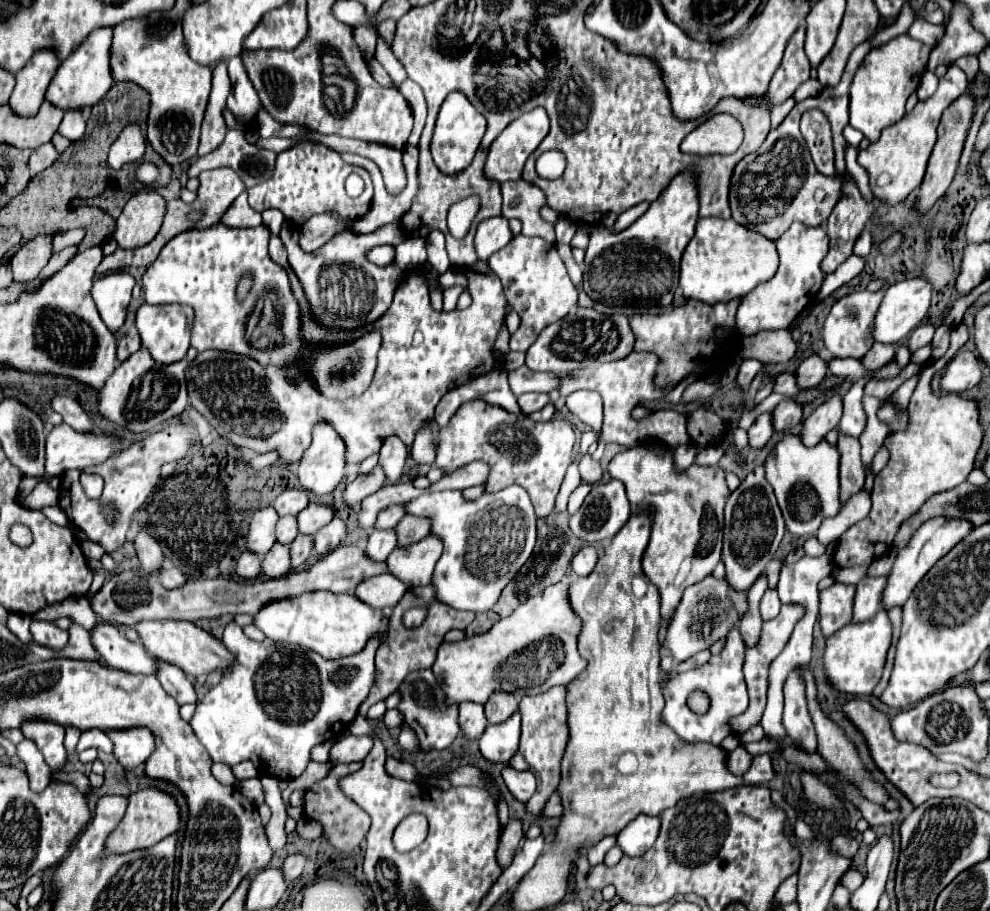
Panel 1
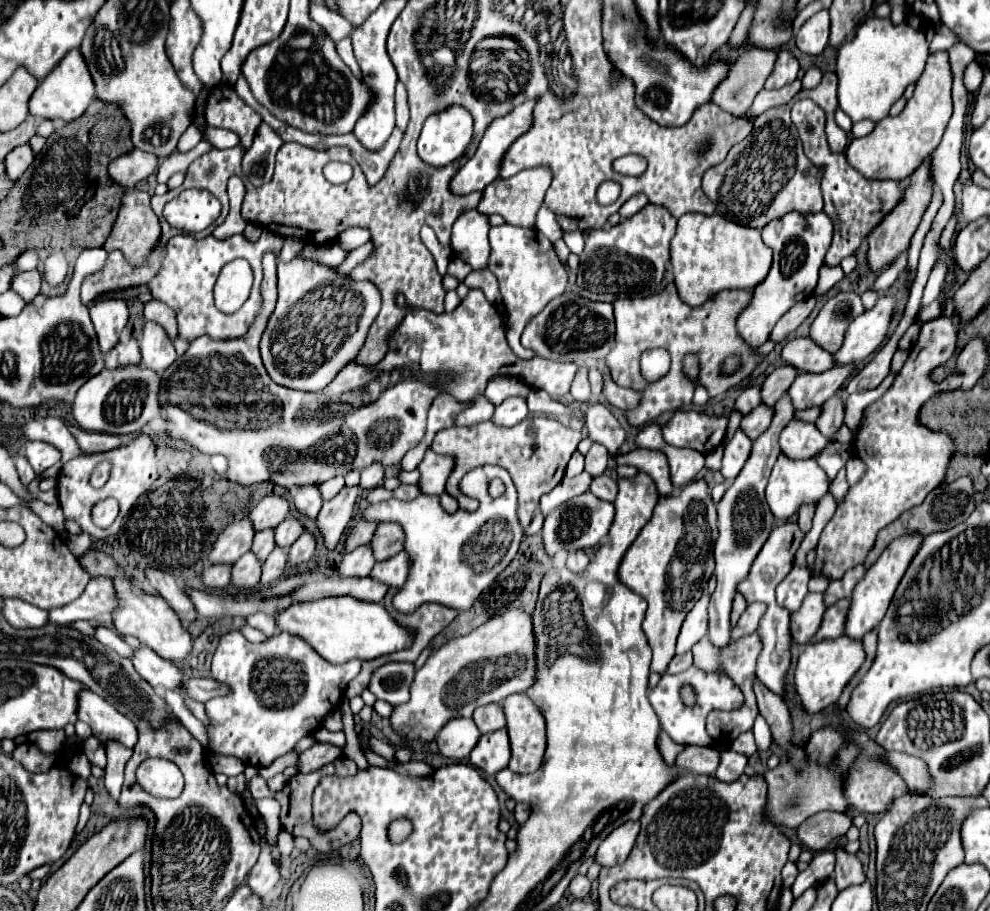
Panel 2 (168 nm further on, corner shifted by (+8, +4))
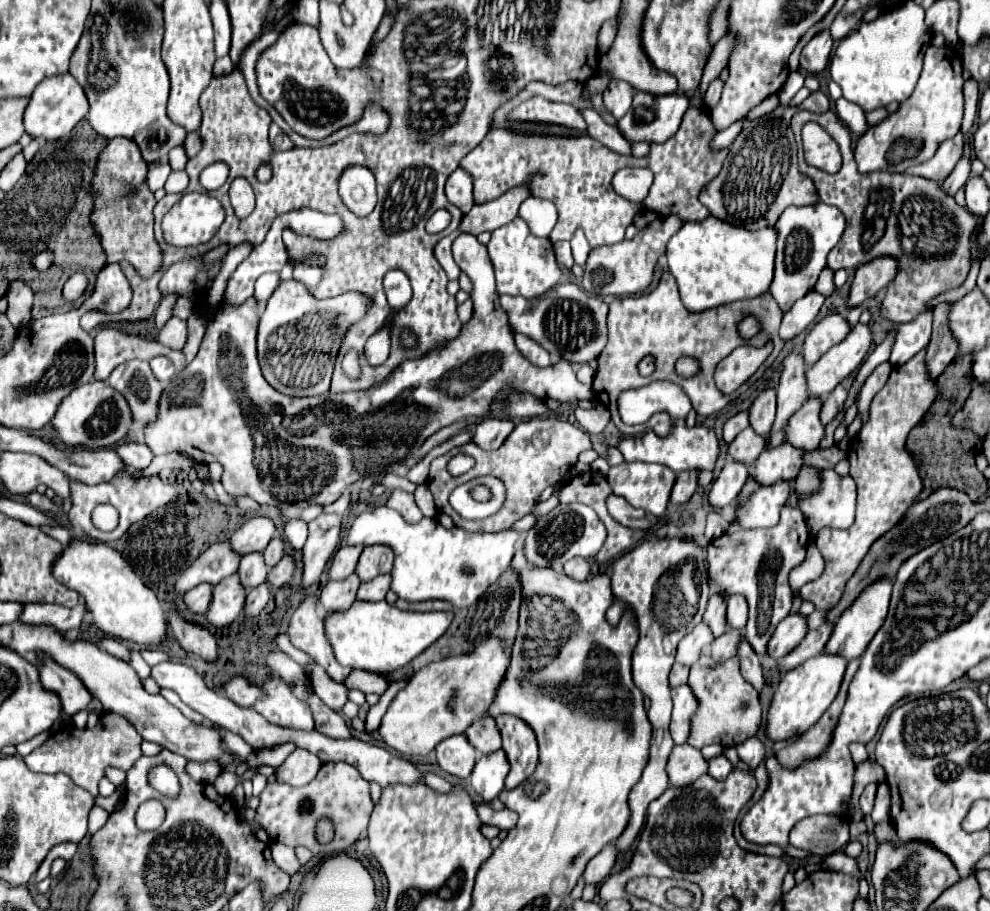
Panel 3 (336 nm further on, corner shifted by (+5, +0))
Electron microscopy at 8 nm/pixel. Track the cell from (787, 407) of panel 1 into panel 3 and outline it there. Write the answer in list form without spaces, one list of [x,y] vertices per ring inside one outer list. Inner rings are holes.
[[[748,426],[746,430],[742,430],[734,442],[730,444],[728,448],[728,454],[734,458],[734,460],[740,460],[740,462],[746,462],[746,464],[754,464],[756,458],[760,456],[760,452],[764,450],[764,436],[752,432],[752,428]]]

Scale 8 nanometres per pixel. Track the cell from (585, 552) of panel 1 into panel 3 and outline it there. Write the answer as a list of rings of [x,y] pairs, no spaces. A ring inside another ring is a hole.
[[[574,558],[574,560],[568,560],[564,564],[564,572],[568,576],[572,576],[574,580],[586,580],[588,574],[590,574],[590,562],[586,558]]]

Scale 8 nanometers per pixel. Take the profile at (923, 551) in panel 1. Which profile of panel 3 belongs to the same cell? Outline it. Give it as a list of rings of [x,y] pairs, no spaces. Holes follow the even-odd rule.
[[[878,578],[876,582],[872,582],[870,588],[866,588],[854,602],[852,606],[848,606],[840,620],[836,622],[834,626],[834,636],[828,640],[826,644],[826,652],[832,652],[832,654],[840,654],[848,660],[852,658],[858,658],[864,654],[864,648],[870,644],[872,636],[880,630],[880,626],[884,624],[886,620],[886,614],[888,614],[888,604],[890,604],[890,594],[892,594],[892,584],[894,580],[892,578]]]

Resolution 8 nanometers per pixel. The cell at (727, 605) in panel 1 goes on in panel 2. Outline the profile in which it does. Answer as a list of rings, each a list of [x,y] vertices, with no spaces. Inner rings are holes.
[[[705,594],[693,610],[687,612],[687,618],[683,622],[681,634],[677,638],[677,654],[685,654],[691,650],[695,642],[699,642],[707,634],[707,606],[709,606],[709,596]]]

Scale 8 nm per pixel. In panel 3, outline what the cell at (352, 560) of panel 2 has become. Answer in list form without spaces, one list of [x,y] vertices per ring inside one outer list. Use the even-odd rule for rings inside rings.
[[[352,572],[344,580],[332,580],[328,582],[320,592],[320,604],[326,612],[342,612],[356,600],[356,592],[360,586],[360,578],[356,572]]]

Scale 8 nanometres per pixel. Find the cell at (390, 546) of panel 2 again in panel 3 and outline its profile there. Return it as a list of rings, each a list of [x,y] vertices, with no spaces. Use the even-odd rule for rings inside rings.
[[[374,544],[374,546],[364,548],[356,572],[358,572],[362,582],[368,582],[368,580],[376,578],[378,574],[390,572],[392,564],[394,564],[392,548],[388,548],[384,544]]]

